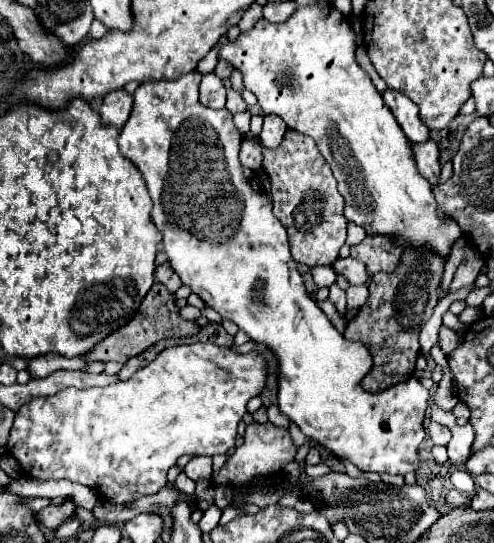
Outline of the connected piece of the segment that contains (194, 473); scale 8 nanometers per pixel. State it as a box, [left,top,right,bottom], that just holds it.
[184,456,212,482]

